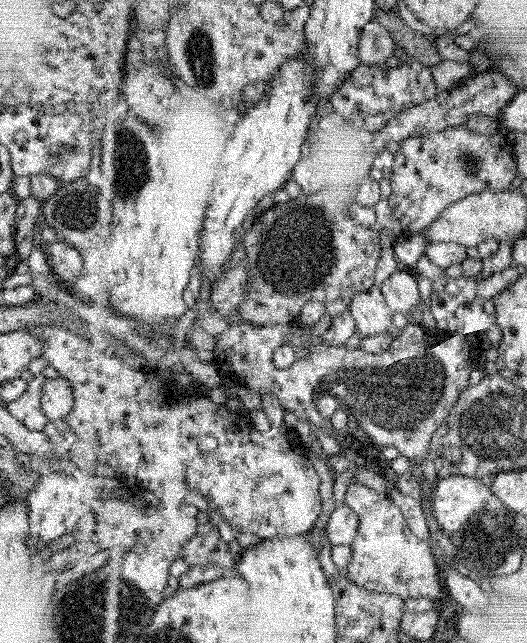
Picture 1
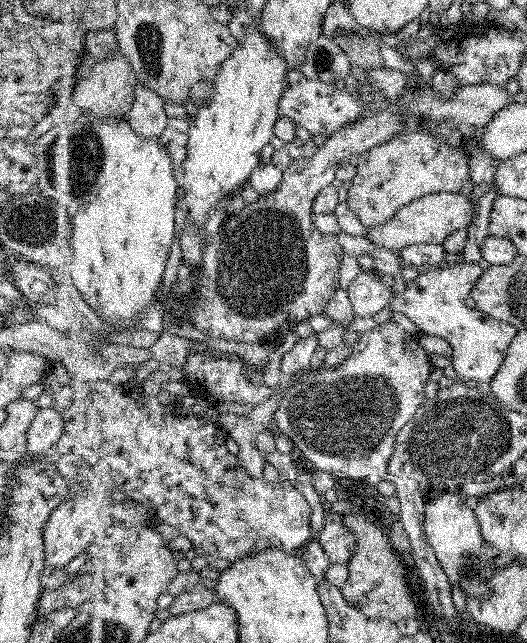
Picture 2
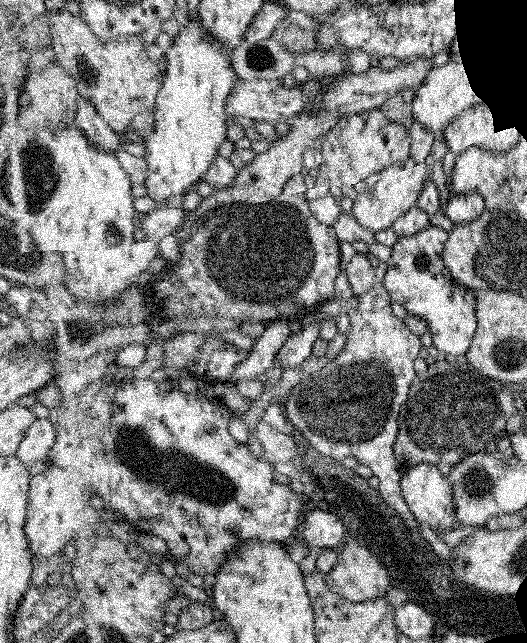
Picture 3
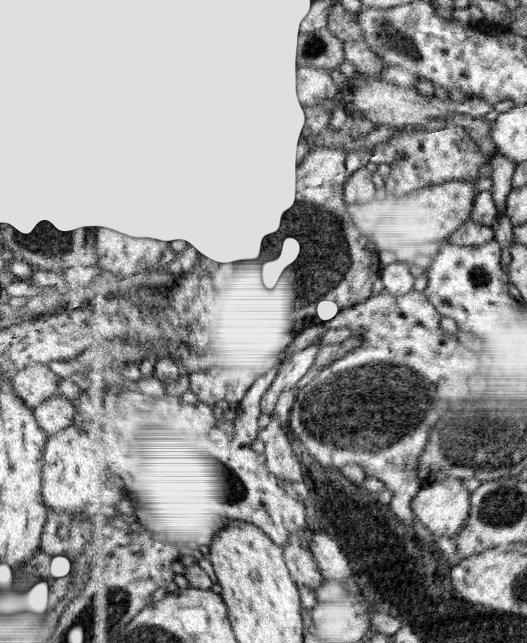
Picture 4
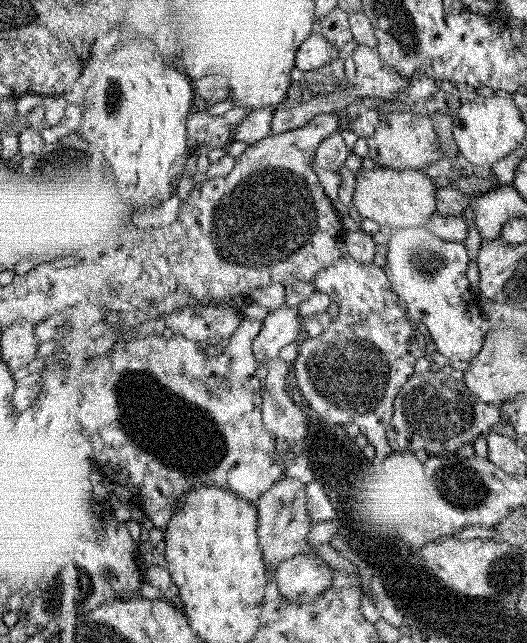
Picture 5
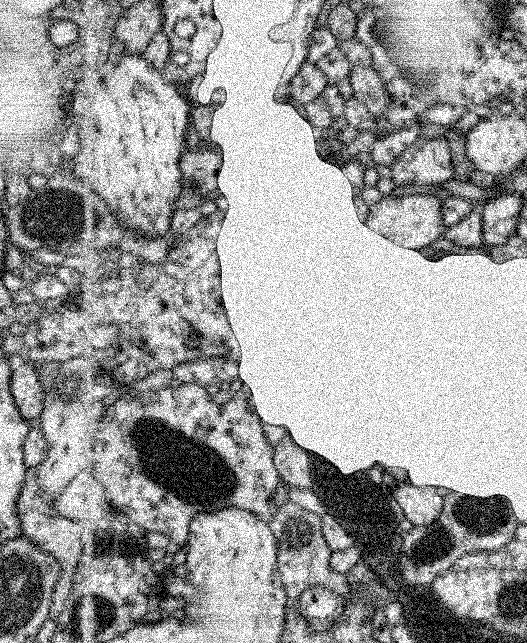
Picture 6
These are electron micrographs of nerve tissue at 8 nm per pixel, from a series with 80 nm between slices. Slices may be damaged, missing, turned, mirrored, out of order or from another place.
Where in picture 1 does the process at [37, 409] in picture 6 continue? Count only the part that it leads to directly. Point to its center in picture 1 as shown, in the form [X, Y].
[26, 410]

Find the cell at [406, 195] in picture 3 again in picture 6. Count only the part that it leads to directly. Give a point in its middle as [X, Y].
[399, 225]

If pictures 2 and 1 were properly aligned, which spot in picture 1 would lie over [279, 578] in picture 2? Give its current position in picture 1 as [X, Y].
[286, 555]

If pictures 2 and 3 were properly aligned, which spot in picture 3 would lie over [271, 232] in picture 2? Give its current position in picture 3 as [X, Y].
[269, 221]

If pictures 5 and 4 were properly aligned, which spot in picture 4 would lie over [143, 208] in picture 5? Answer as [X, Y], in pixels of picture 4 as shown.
[132, 257]

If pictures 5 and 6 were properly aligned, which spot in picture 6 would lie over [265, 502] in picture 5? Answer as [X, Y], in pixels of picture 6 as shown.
[282, 531]

